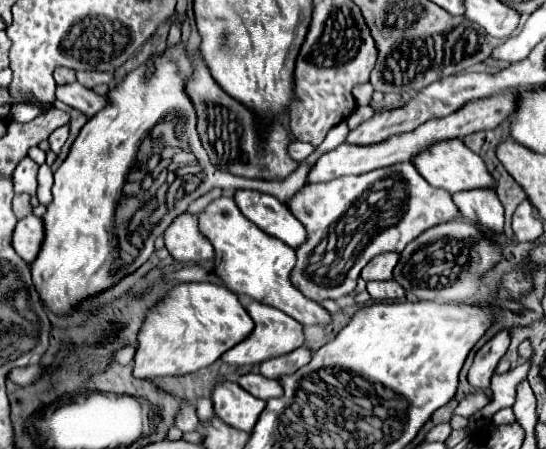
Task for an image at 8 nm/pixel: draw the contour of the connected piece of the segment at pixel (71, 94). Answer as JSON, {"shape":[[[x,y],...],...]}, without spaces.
{"shape":[[[79,82],[57,86],[57,100],[61,100],[63,104],[67,104],[71,108],[77,108],[87,118],[91,118],[93,114],[97,114],[99,110],[103,110],[109,104],[109,98],[99,96],[97,92],[81,86]]]}

